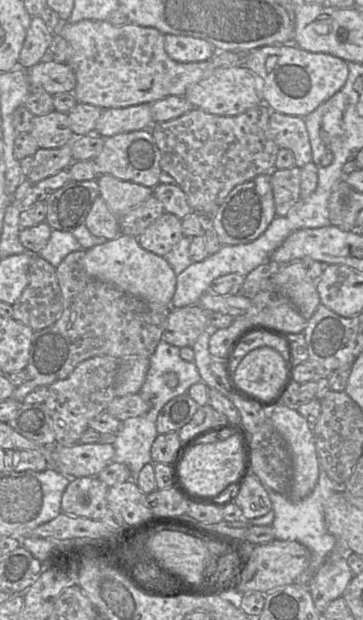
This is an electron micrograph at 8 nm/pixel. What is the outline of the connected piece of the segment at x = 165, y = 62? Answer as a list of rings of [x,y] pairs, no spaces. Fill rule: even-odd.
[[[83,19],[75,23],[62,22],[58,32],[70,45],[67,64],[76,77],[73,92],[77,102],[91,104],[103,109],[127,107],[141,103],[152,103],[167,96],[184,96],[187,89],[209,77],[220,67],[243,66],[247,52],[217,51],[210,59],[200,62],[177,62],[165,51],[164,36],[154,27],[140,26],[128,22],[113,25],[106,20]]]

